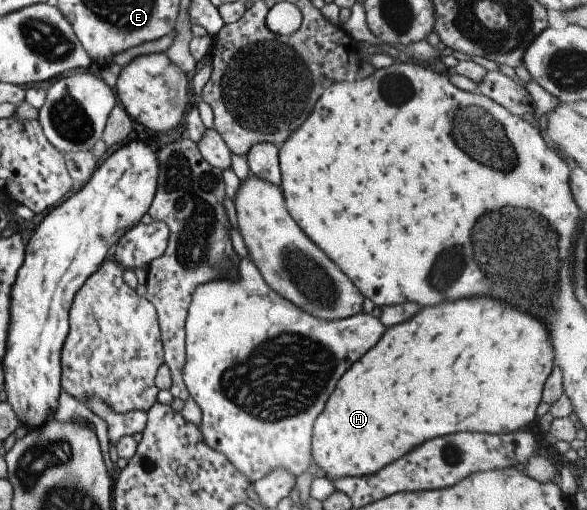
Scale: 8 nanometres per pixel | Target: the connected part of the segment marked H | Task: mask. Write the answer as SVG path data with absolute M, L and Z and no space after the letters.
M470 297L470 299L460 299L460 301L446 301L440 305L420 309L420 313L416 313L412 319L408 319L392 329L386 329L382 333L380 341L368 353L364 353L364 357L360 357L336 383L334 393L330 395L330 399L322 407L320 415L312 423L311 459L319 469L318 475L328 480L342 479L342 477L368 477L402 457L412 447L416 447L422 441L432 439L432 437L458 433L458 431L480 431L486 435L502 435L526 427L528 423L536 419L535 411L541 402L544 381L554 366L552 357L554 357L552 343L548 341L548 331L540 323L540 319L534 319L532 315L528 315L520 309L512 309L510 305L504 305L502 301L496 301L492 297Z

